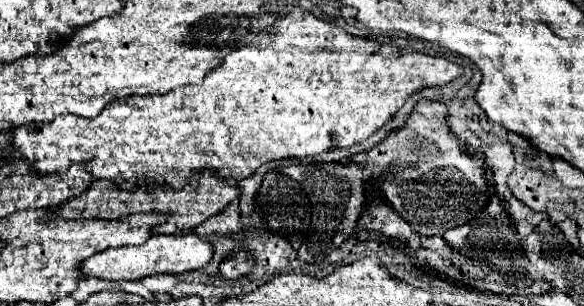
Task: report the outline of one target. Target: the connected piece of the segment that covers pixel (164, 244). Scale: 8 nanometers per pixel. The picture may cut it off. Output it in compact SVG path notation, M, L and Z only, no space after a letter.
M183 232L175 236L151 236L145 244L139 246L123 246L123 248L107 248L107 252L99 252L99 256L91 256L87 264L83 264L83 276L95 276L101 280L139 280L151 274L181 274L187 270L203 268L211 260L213 248L197 238L195 234Z

